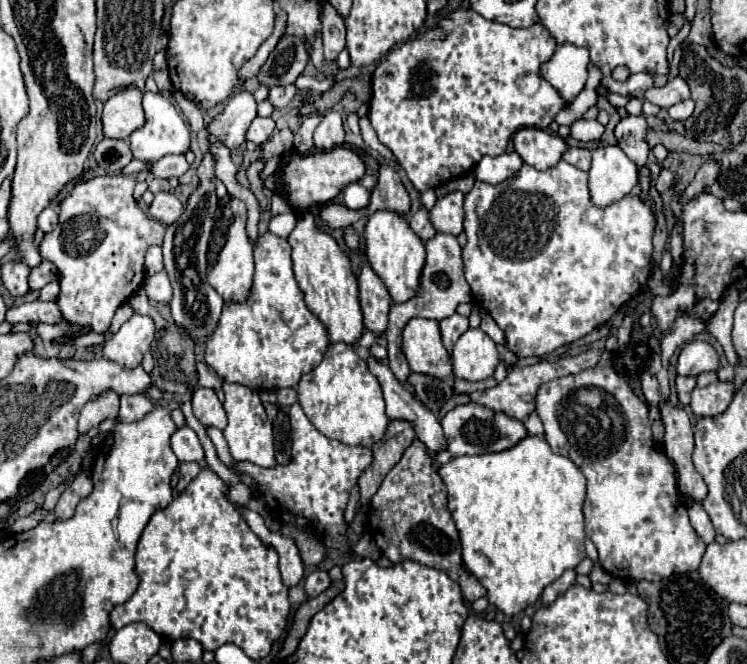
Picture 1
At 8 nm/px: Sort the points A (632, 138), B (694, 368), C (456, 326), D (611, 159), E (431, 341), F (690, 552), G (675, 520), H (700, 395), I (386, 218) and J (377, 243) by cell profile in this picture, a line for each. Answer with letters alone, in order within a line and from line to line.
A
B
C
D
E
F G
H
I J

